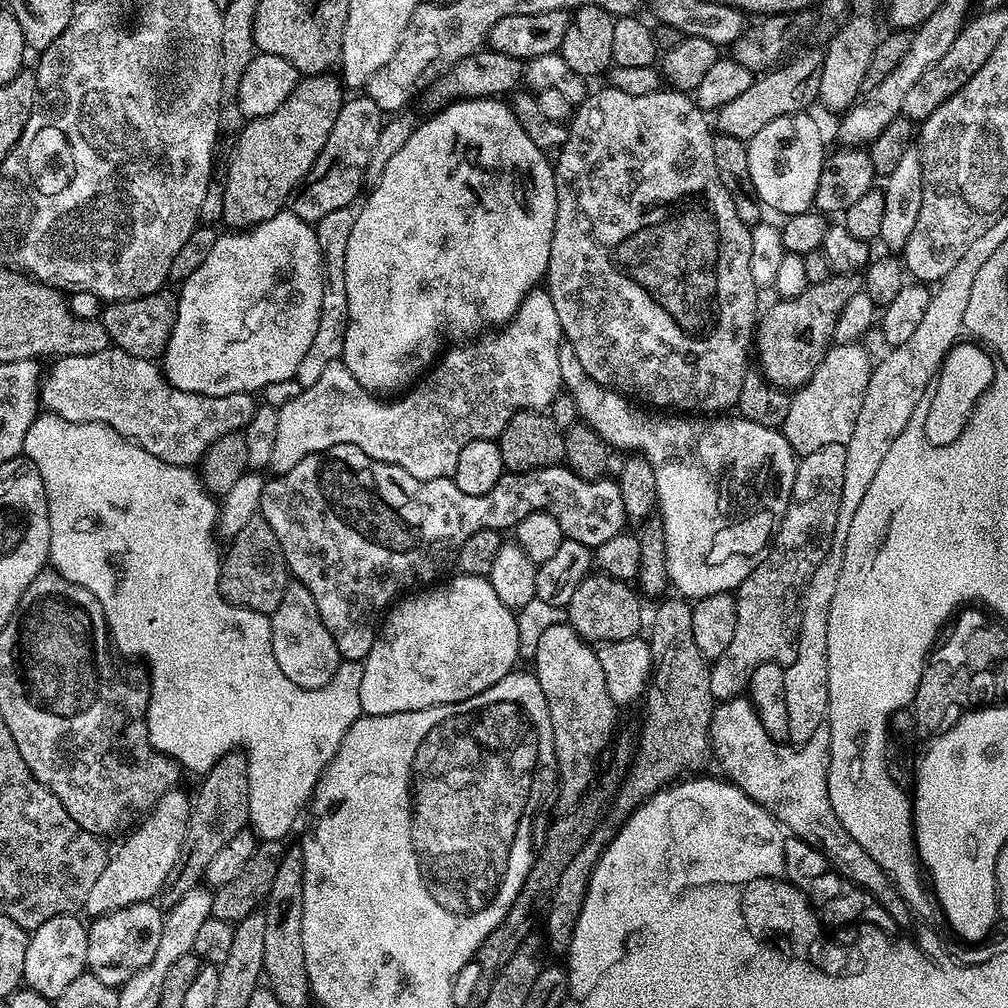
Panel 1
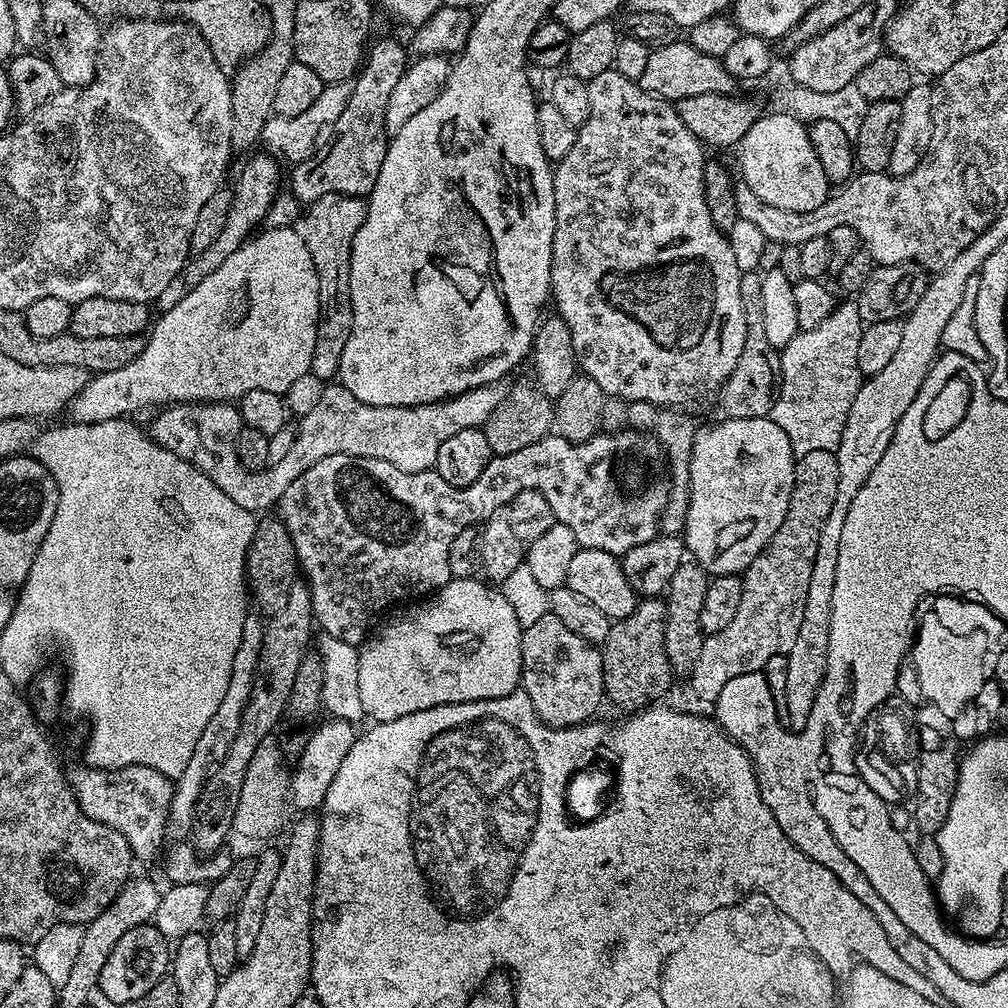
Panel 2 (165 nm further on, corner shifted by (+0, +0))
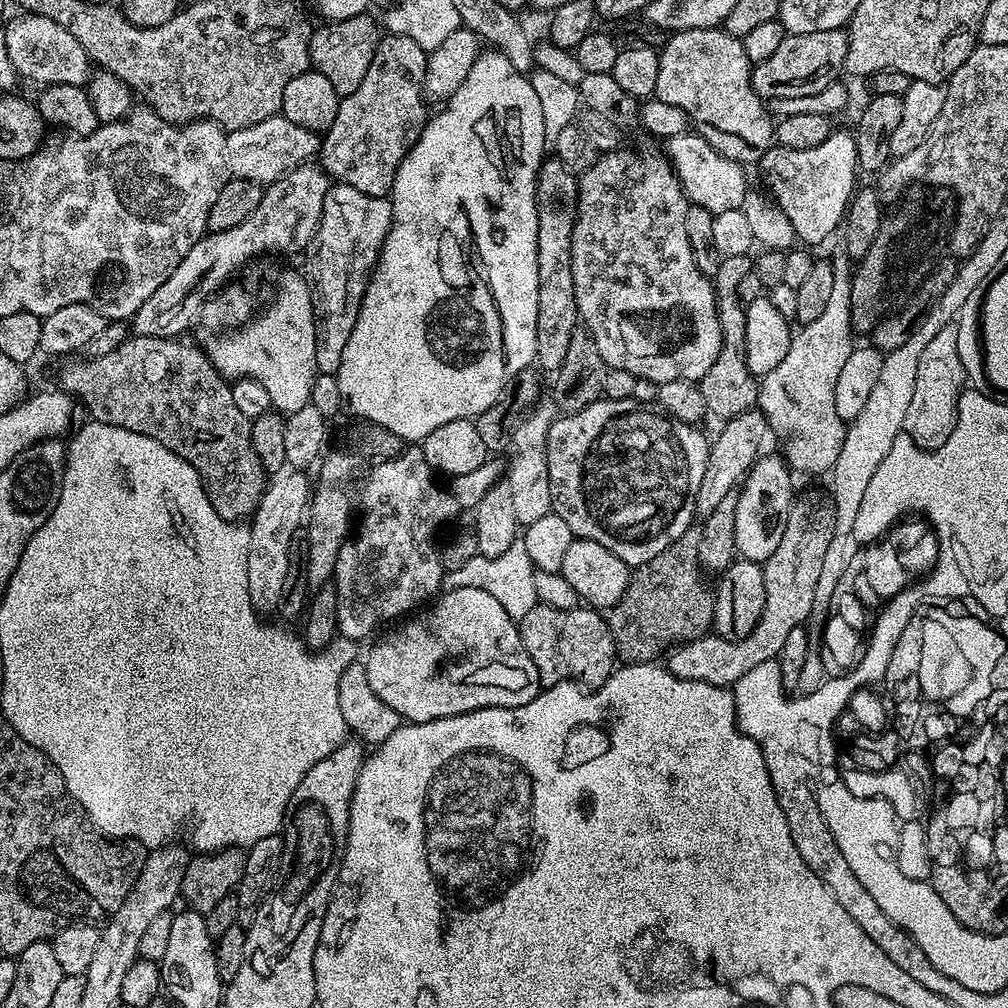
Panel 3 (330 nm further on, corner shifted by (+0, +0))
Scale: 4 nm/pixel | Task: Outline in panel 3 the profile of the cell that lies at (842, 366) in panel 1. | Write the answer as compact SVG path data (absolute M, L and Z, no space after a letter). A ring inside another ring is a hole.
M836 260L831 265L834 270L833 289L825 309L814 322L801 325L795 331L786 357L762 378L757 400L757 407L766 417L771 433L789 438L784 458L798 474L829 473L837 464L846 431L845 421L838 417L834 405L834 391L839 371L854 347L850 306L854 266L848 260Z

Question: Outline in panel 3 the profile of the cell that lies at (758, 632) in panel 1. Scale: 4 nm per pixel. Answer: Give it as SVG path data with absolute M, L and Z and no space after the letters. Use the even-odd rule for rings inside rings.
M827 491L804 492L801 496L799 493L792 501L778 550L774 550L774 554L770 554L770 558L762 564L766 578L766 606L754 630L741 640L727 640L715 634L689 640L687 644L677 646L667 653L668 671L683 680L728 688L736 684L742 674L754 670L754 666L767 660L775 661L782 652L789 633L811 617L812 608L816 604L814 590L818 590L822 561L826 558L826 549L834 535L834 522L835 500Z

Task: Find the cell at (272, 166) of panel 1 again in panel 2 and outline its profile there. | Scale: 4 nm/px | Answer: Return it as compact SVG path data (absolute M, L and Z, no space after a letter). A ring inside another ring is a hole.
M263 155L254 157L241 170L240 177L236 180L236 188L231 189L232 205L229 208L229 214L226 216L225 226L223 226L221 234L206 250L189 255L182 270L178 270L178 274L174 274L174 279L163 288L162 294L158 294L158 298L154 301L157 313L174 310L174 306L178 306L178 302L182 302L182 298L186 298L186 294L190 294L190 290L195 290L209 274L214 274L214 270L218 270L218 266L222 266L222 262L226 262L226 258L230 258L230 254L234 254L234 250L241 248L253 233L267 221L270 206L281 191L281 165L271 155Z

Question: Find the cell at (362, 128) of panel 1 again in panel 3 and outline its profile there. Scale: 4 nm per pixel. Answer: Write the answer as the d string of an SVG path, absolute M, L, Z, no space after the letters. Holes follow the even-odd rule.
M381 35L380 45L374 50L374 62L370 62L370 70L366 70L362 86L358 86L354 94L341 99L334 126L330 126L322 136L318 163L335 183L354 186L354 190L362 190L362 194L371 196L387 197L391 193L402 158L406 158L414 142L418 142L430 119L429 105L424 98L427 61L428 53L422 46L418 46L418 42L405 36Z

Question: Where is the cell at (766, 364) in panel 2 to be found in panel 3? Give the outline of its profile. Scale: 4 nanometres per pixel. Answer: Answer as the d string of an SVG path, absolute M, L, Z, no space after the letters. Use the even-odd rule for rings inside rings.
M734 254L734 258L723 258L714 277L716 289L716 306L720 309L720 325L722 326L722 346L718 350L718 358L714 358L714 366L706 370L698 385L706 406L712 416L720 416L721 421L734 418L738 414L748 412L757 407L760 384L758 377L746 366L746 304L740 300L738 286L742 278L754 270L751 255Z

